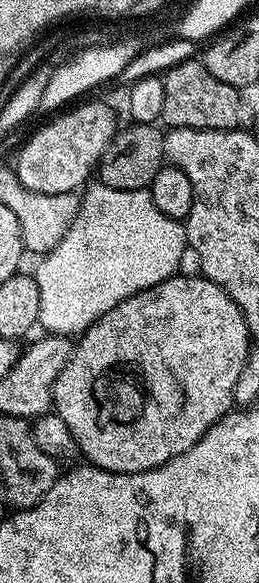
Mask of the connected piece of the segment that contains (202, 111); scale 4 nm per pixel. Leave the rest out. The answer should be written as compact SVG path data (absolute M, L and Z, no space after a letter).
M186 58L166 71L163 76L163 114L160 123L166 129L194 128L195 130L236 129L241 120L242 93L227 82L219 82L211 70L197 58Z

